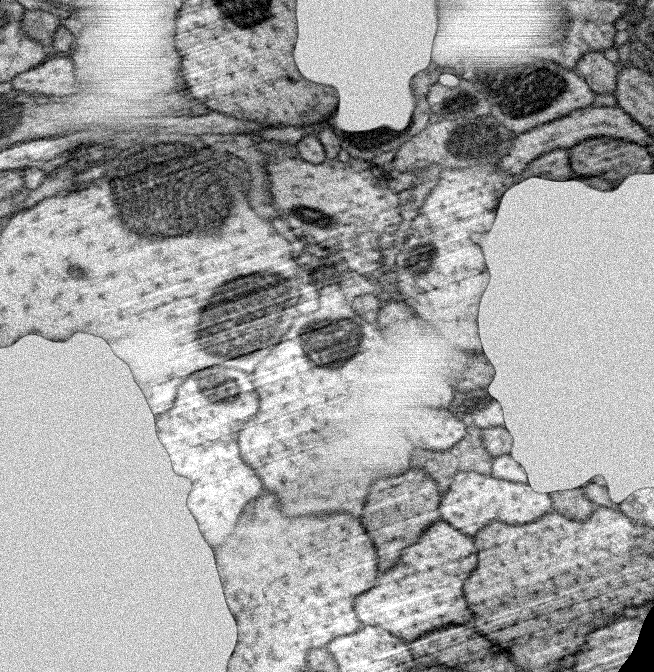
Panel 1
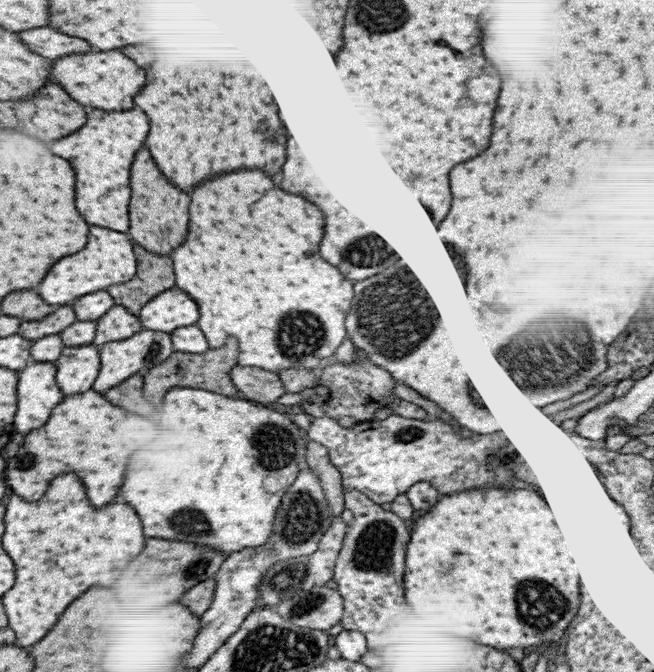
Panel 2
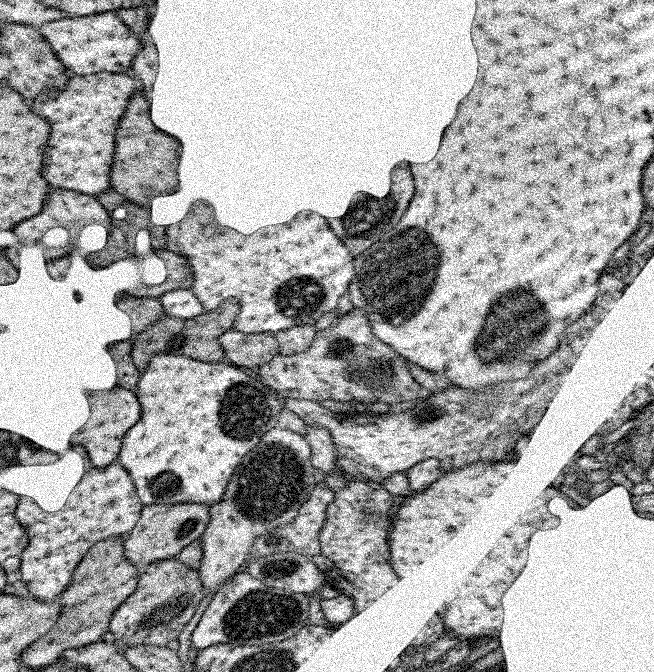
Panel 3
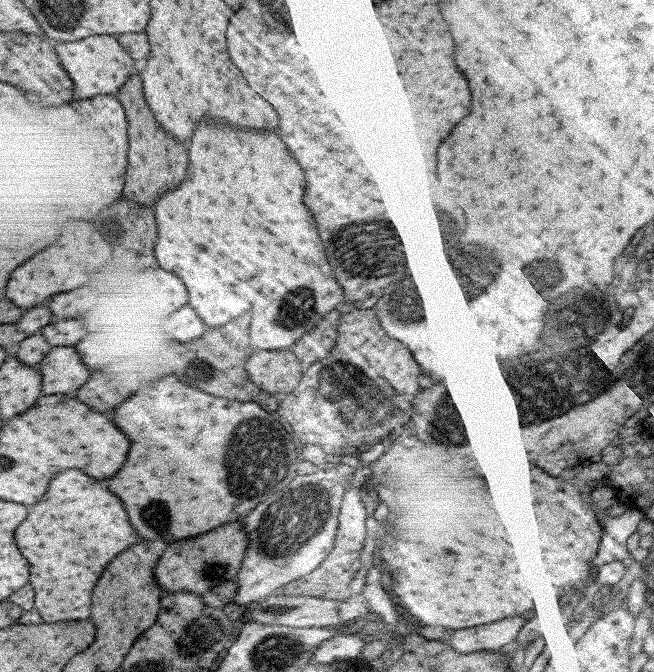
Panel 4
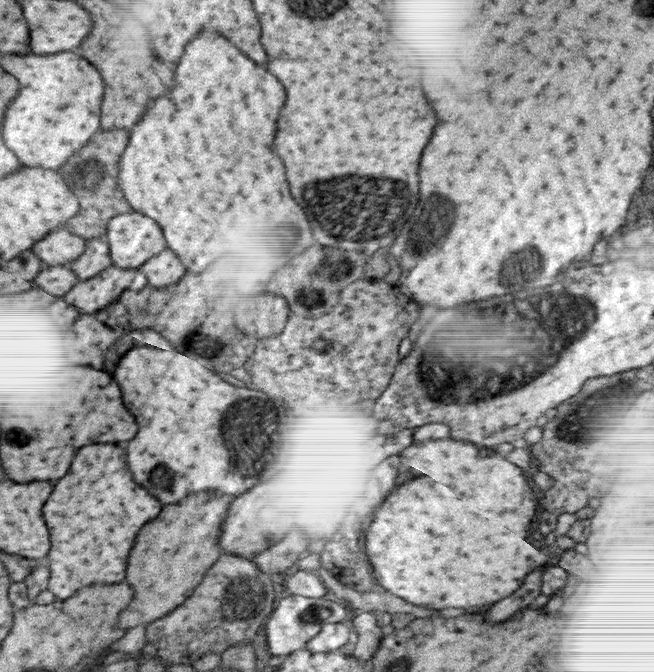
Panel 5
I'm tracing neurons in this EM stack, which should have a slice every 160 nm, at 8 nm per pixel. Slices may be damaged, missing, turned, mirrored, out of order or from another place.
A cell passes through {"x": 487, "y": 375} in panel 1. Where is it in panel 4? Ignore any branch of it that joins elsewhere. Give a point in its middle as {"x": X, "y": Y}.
{"x": 215, "y": 364}

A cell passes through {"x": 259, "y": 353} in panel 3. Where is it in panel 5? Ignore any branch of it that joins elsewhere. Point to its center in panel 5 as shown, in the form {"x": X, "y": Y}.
{"x": 262, "y": 316}

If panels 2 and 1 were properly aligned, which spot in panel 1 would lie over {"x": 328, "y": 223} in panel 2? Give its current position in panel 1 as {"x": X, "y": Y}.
{"x": 238, "y": 439}

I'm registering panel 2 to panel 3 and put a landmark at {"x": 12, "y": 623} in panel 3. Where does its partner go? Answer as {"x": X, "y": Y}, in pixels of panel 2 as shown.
{"x": 1, "y": 664}

